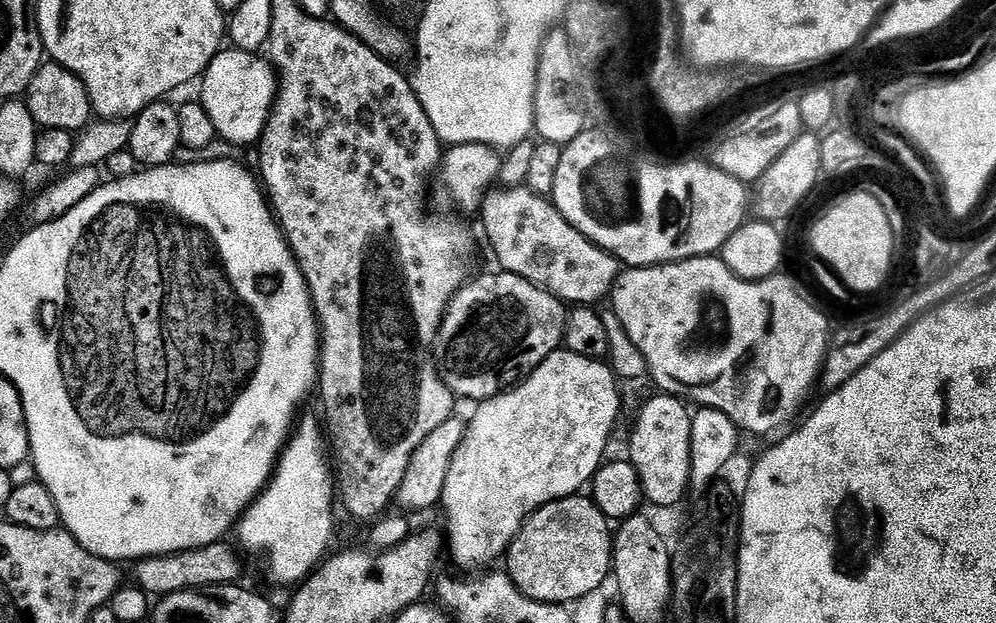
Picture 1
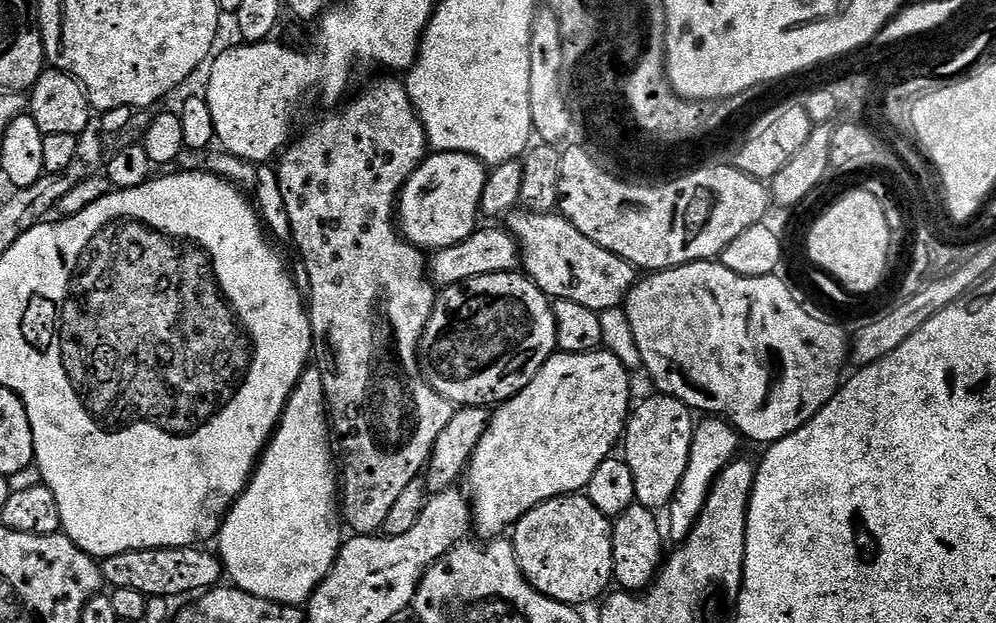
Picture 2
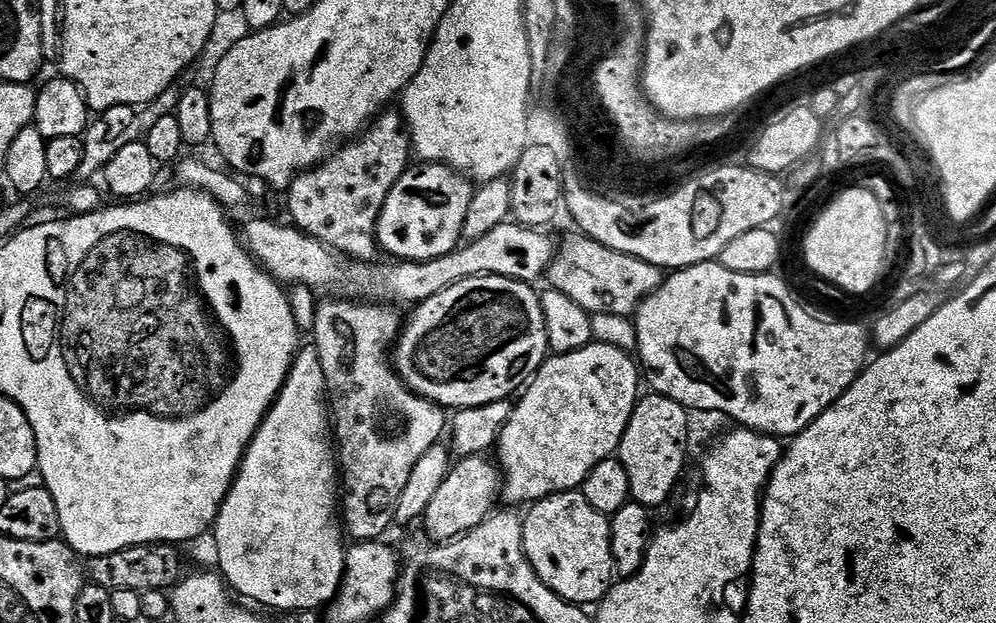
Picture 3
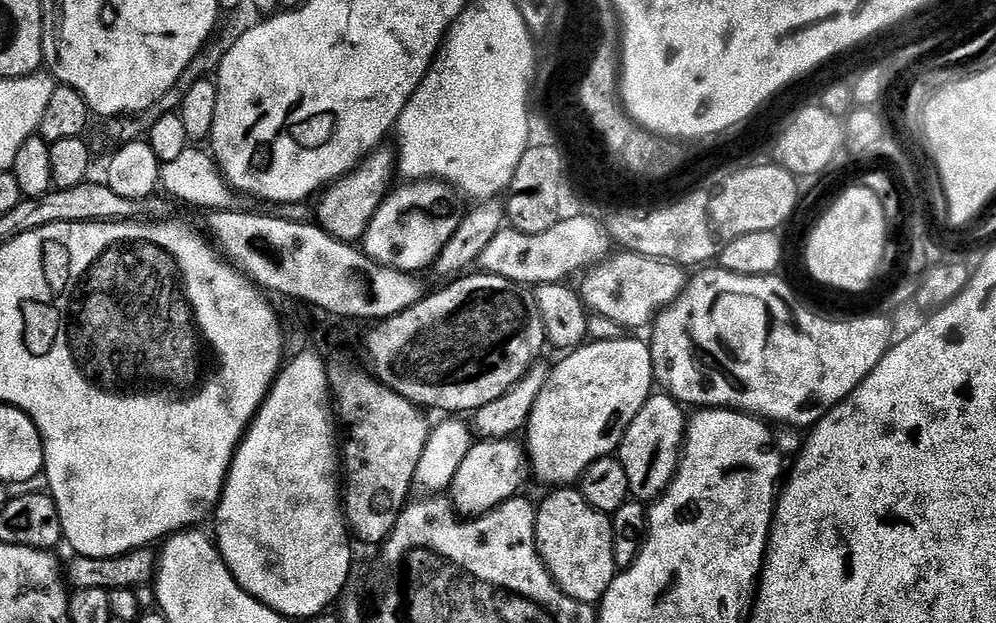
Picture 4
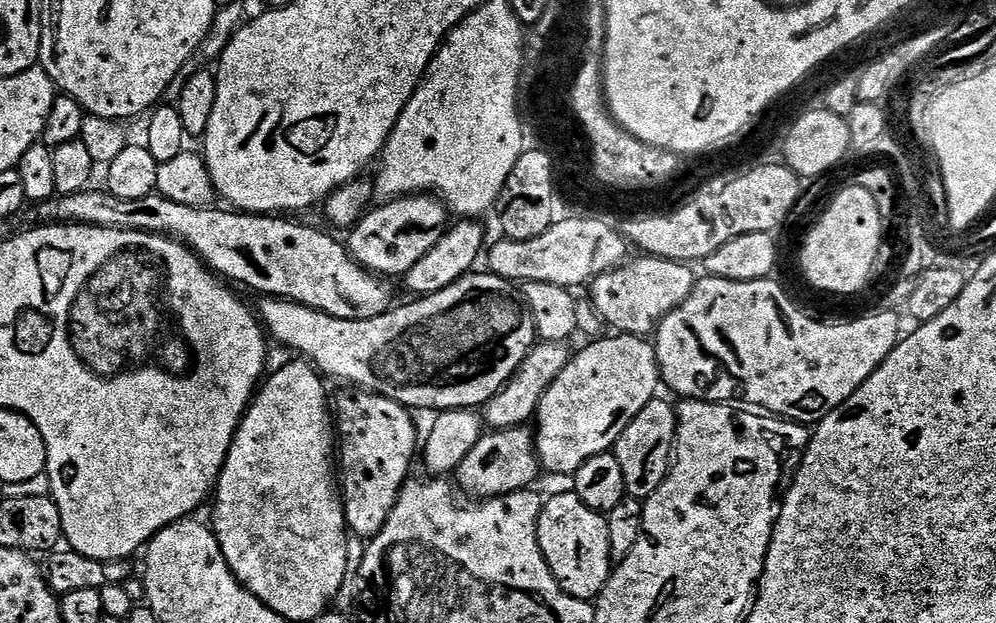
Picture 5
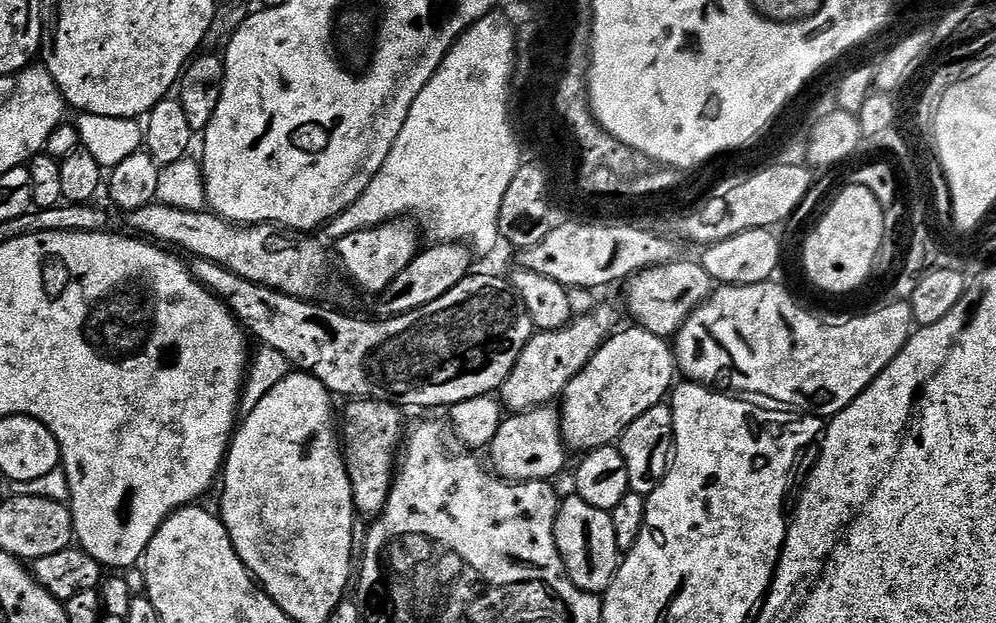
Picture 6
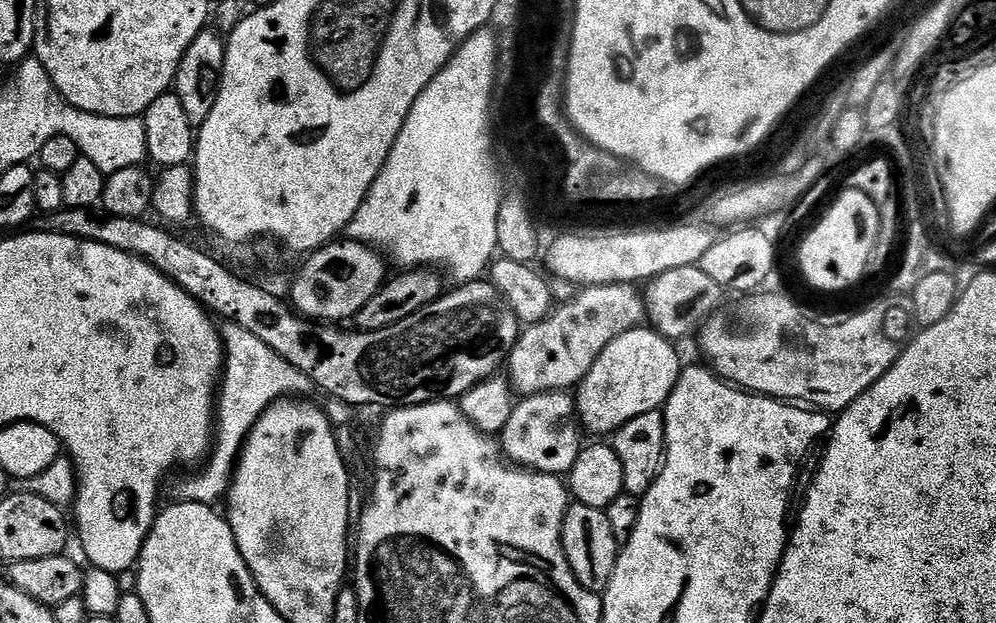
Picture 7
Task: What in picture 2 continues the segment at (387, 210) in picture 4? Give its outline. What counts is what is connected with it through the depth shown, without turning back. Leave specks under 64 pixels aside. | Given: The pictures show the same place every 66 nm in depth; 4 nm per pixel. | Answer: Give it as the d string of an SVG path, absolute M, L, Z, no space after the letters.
M433 151L400 189L398 228L404 239L421 250L453 247L467 239L478 228L476 218L489 173L476 156Z

